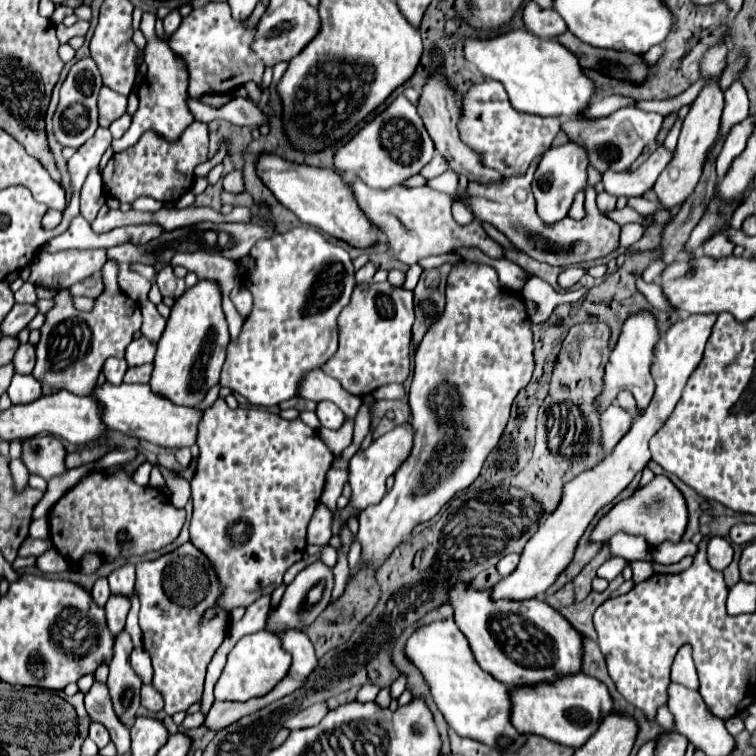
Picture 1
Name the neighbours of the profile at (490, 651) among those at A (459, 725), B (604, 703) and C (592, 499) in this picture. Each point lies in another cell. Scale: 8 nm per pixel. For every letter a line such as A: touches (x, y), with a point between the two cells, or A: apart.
A: touches (479, 664)
B: touches (546, 681)
C: touches (513, 599)

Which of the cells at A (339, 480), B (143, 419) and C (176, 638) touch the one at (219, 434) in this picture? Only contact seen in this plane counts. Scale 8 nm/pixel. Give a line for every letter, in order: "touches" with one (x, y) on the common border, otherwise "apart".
A: touches (324, 485)
B: touches (197, 428)
C: touches (216, 575)

